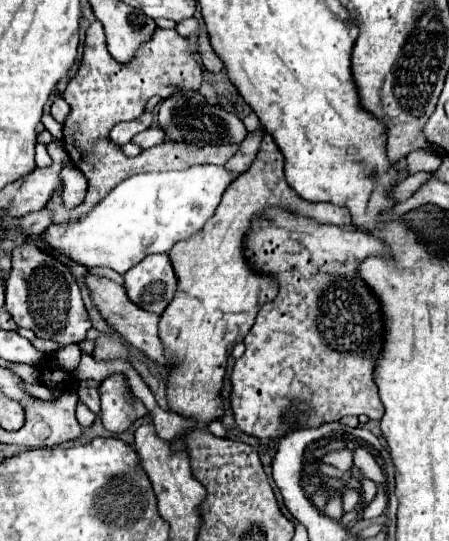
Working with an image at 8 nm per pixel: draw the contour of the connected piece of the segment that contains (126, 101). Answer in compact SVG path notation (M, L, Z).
M92 22L86 30L86 42L84 42L84 56L78 74L68 82L62 98L72 106L66 122L64 122L64 148L74 162L74 166L88 178L88 192L84 202L74 208L66 210L62 206L60 194L54 194L48 202L48 208L54 212L54 224L56 222L76 222L76 218L82 218L88 214L90 206L96 206L96 202L104 200L110 190L120 184L124 178L130 178L134 174L144 172L156 172L156 170L184 170L196 164L226 164L228 158L236 152L238 144L230 146L196 146L174 142L174 148L150 148L138 154L136 160L130 160L122 154L122 150L110 142L108 130L120 122L120 120L134 120L144 112L146 102L152 96L166 98L172 94L172 90L188 88L198 90L202 82L202 68L196 64L194 52L190 52L192 46L188 38L182 38L175 29L157 28L150 41L142 45L138 50L132 64L118 64L108 54L104 30L100 22Z

